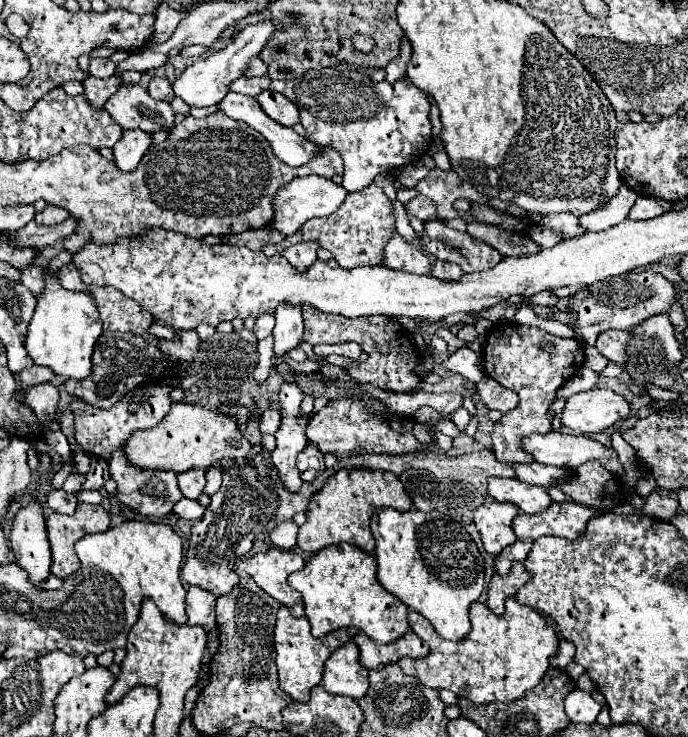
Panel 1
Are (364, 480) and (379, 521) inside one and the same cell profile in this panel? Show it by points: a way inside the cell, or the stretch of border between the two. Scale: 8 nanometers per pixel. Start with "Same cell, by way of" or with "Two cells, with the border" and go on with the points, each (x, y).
Two cells, with the border (374, 555), (376, 541), (370, 528), (370, 518), (373, 511), (386, 506), (400, 512), (412, 510), (413, 508)

